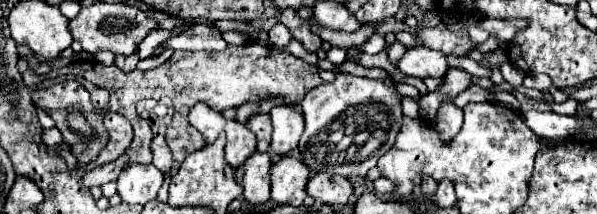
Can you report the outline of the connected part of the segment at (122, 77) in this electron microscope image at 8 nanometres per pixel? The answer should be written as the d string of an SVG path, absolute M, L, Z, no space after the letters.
M246 42L244 46L228 46L228 50L216 52L216 54L202 54L202 52L188 52L186 58L172 58L164 62L158 68L152 70L134 70L134 72L122 72L116 66L104 66L104 64L92 64L86 68L78 66L78 72L82 76L86 74L88 82L98 82L98 86L106 88L110 92L110 106L108 110L120 112L126 116L134 128L134 140L130 146L130 152L122 154L116 162L106 164L98 170L92 170L84 176L84 184L90 186L102 186L110 180L116 180L118 174L122 172L126 162L132 164L147 165L152 162L150 154L150 138L152 132L146 126L144 120L138 118L136 114L136 102L144 98L162 98L170 96L173 104L173 118L169 125L165 139L172 151L173 159L179 163L184 162L184 158L196 150L206 146L204 138L188 122L188 112L196 102L206 102L212 110L226 110L226 108L238 108L246 102L258 102L266 98L276 98L280 104L286 106L296 106L302 100L302 94L308 94L314 86L322 84L322 78L318 76L318 68L306 64L304 60L292 56L290 52L278 52L272 50L270 46L262 46L256 42Z

